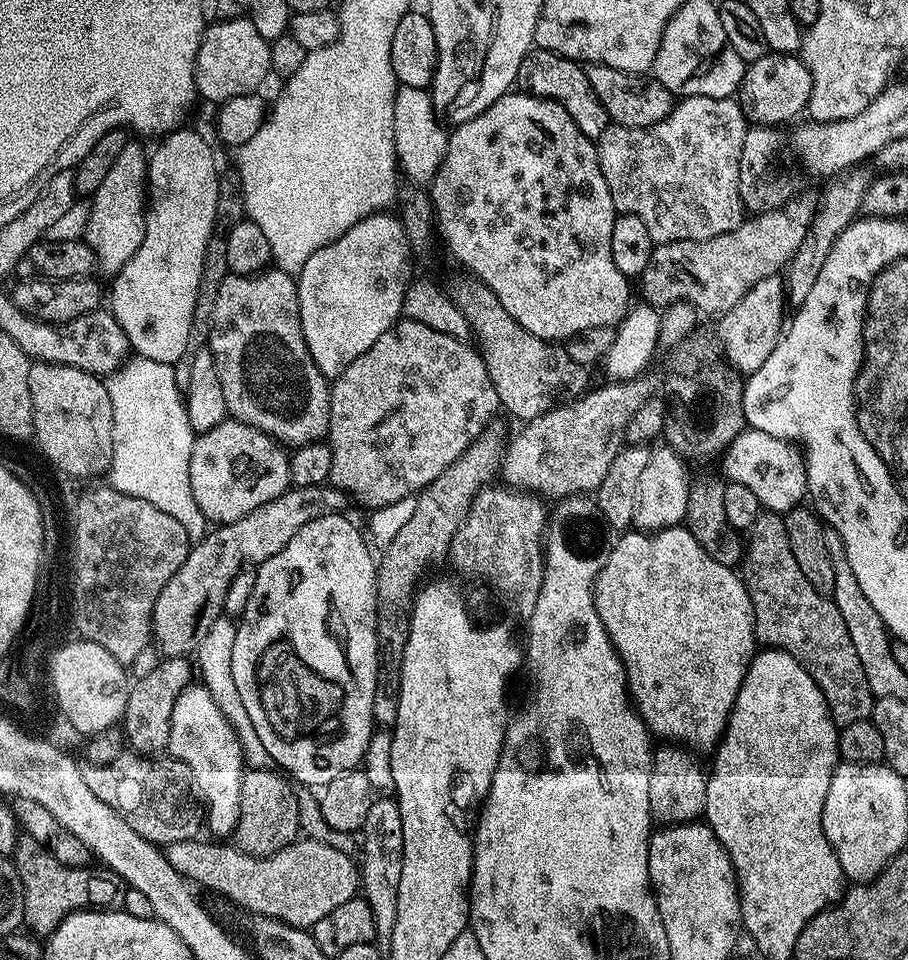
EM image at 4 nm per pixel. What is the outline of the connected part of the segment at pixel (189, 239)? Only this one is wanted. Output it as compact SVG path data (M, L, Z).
M187 126L181 127L179 130L173 130L159 141L160 144L148 156L148 186L146 189L146 211L144 214L144 237L142 238L142 246L138 246L138 250L134 254L134 258L130 258L130 262L126 262L126 266L115 273L112 284L112 305L110 311L116 320L122 326L122 330L126 334L131 351L137 356L145 356L154 362L166 362L175 365L177 361L185 355L187 339L190 335L192 319L194 318L195 302L199 294L199 282L203 272L203 258L206 254L207 242L217 227L216 220L216 203L219 196L220 176L216 172L216 160L212 157L212 148L199 136L196 132L191 132Z

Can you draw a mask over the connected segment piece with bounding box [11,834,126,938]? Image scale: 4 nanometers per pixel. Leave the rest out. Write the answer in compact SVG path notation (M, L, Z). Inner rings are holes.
M20 834L16 837L16 848L11 854L16 873L24 891L24 924L40 938L47 938L70 915L71 912L96 909L108 910L121 899L126 887L120 877L109 871L95 872L92 866L71 868L59 855L56 856L33 836Z

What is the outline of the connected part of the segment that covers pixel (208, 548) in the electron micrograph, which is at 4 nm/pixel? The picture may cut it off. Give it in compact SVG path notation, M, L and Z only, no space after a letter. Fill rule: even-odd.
M327 483L302 486L301 488L292 486L278 498L258 506L258 510L250 510L250 514L238 518L238 522L213 527L213 532L211 529L202 539L193 543L189 547L186 562L182 562L182 566L178 566L174 578L170 578L170 582L166 582L166 586L162 586L162 594L158 594L158 602L154 602L152 640L159 655L167 658L183 657L185 654L191 653L198 640L198 629L208 628L212 621L222 615L226 590L230 588L230 582L239 574L241 568L263 564L265 560L278 554L278 550L282 550L286 546L286 542L290 542L290 538L294 538L294 534L298 534L298 530L305 522L313 521L314 518L343 513L347 504L350 504L348 493L335 486L329 486Z

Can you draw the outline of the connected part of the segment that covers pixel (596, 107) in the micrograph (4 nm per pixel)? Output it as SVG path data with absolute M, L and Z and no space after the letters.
M536 48L528 53L523 71L522 80L528 83L527 91L531 95L558 102L558 106L562 106L562 110L566 110L566 114L570 114L570 118L574 118L574 126L578 126L578 130L582 130L582 134L599 138L610 127L606 110L602 106L602 102L598 102L598 94L594 94L583 67L577 61L545 48Z

